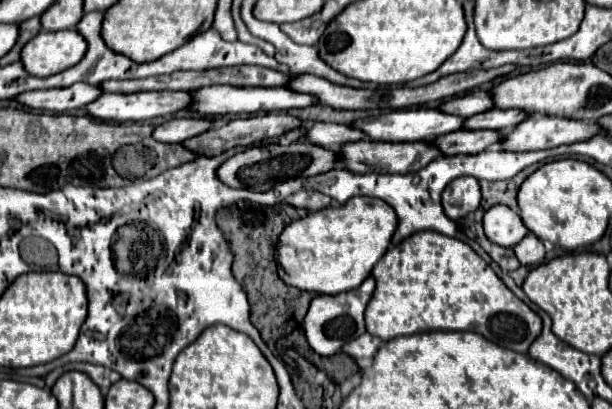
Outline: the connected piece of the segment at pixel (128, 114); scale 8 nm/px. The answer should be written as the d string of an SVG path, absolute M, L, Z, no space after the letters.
M138 92L138 94L102 94L84 110L88 116L106 122L142 122L156 116L168 116L190 104L188 92Z

